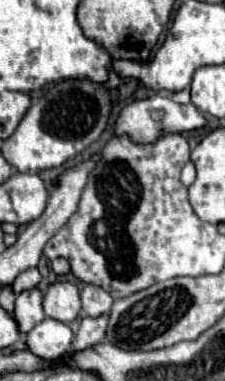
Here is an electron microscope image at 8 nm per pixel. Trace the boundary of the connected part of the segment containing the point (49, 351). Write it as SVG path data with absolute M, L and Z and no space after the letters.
M44 319L26 333L26 347L44 359L56 359L64 355L70 345L72 329L56 319Z

